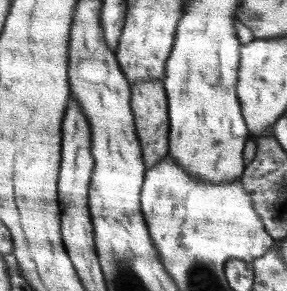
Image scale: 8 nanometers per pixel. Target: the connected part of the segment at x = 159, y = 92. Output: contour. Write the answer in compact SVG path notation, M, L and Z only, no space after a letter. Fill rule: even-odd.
M159 79L132 85L132 107L136 115L137 132L139 132L141 143L144 145L145 167L147 168L157 165L157 162L168 155L168 99L163 85L164 81Z

